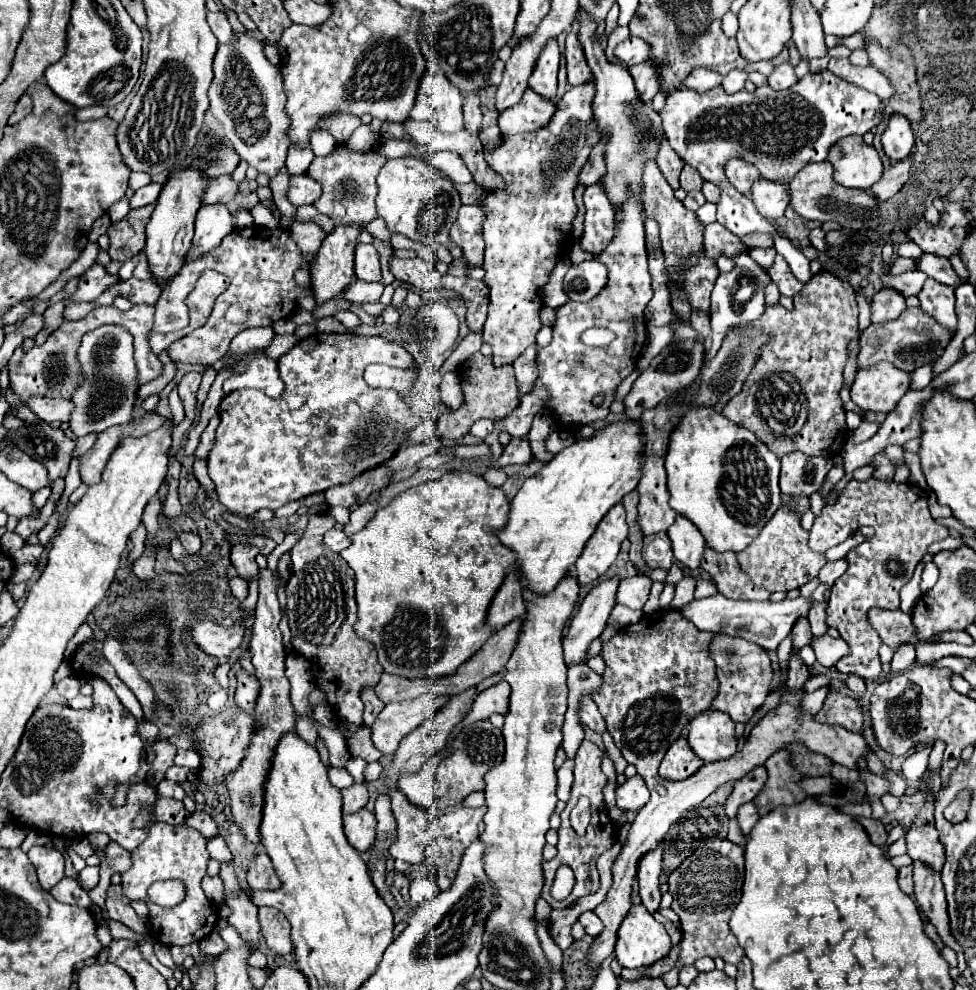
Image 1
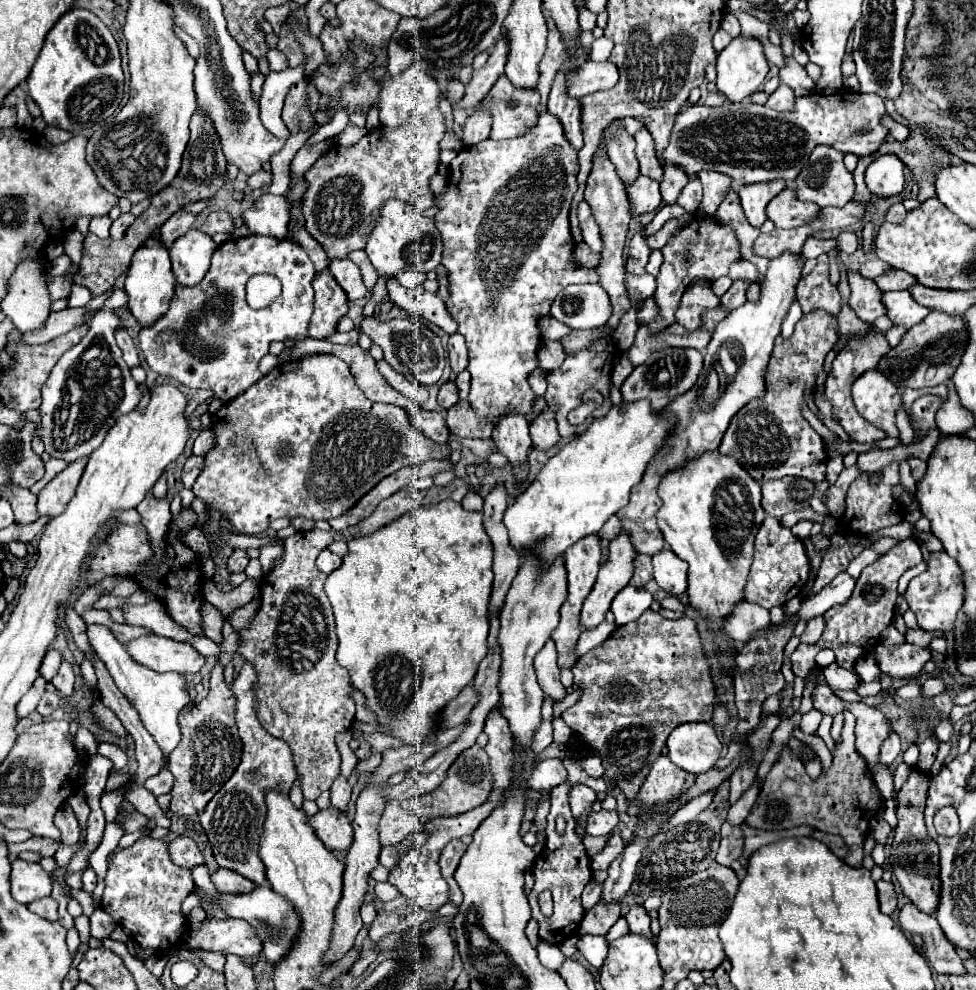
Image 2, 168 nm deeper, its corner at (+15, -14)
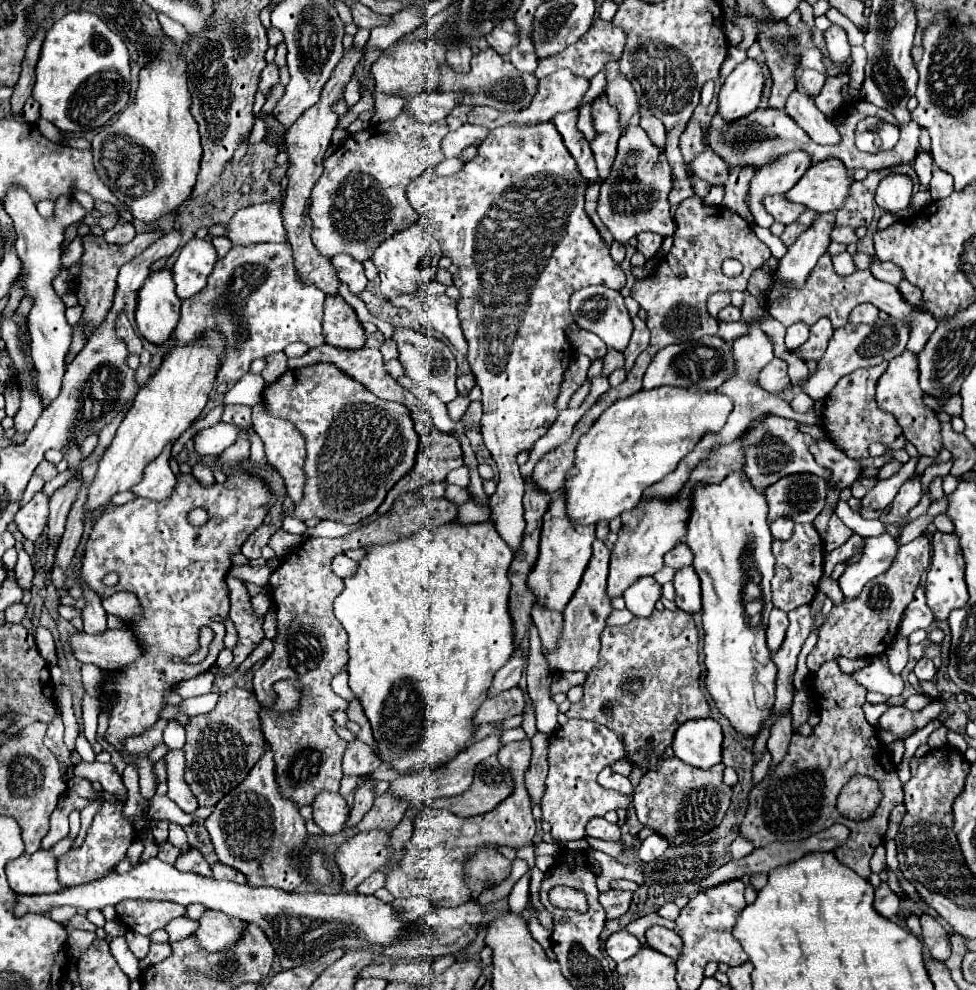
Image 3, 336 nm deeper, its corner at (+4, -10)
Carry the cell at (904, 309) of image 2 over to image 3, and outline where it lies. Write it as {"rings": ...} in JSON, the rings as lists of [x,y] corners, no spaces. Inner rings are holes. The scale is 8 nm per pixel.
{"rings":[[[824,254],[816,268],[808,274],[808,280],[806,280],[806,286],[804,288],[792,288],[788,289],[787,284],[781,282],[776,273],[770,276],[770,286],[768,286],[768,292],[766,292],[766,302],[771,301],[770,314],[772,318],[776,318],[778,322],[782,322],[786,328],[796,324],[796,322],[804,322],[808,326],[814,326],[822,316],[830,318],[832,322],[832,328],[840,328],[846,324],[848,320],[848,314],[852,312],[852,308],[856,308],[858,304],[862,302],[870,302],[874,304],[878,310],[886,312],[888,316],[894,316],[894,318],[906,318],[910,316],[912,318],[912,334],[910,334],[910,342],[908,342],[908,350],[912,352],[922,352],[924,344],[930,340],[932,332],[936,330],[938,326],[937,320],[934,320],[930,314],[922,314],[922,312],[916,312],[914,306],[910,306],[908,302],[904,302],[904,298],[900,296],[898,288],[892,286],[892,284],[884,284],[880,280],[876,280],[872,276],[870,270],[856,270],[854,274],[850,276],[838,276],[832,268],[832,262],[830,262],[830,256]]]}

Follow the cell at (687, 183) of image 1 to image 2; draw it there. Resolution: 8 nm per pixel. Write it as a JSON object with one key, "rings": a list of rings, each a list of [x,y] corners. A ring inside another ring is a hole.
{"rings":[[[667,164],[665,166],[665,176],[661,180],[661,196],[663,196],[663,202],[665,204],[675,204],[677,202],[677,196],[681,194],[681,190],[685,188],[685,184],[689,182],[687,174],[673,166],[673,164]]]}

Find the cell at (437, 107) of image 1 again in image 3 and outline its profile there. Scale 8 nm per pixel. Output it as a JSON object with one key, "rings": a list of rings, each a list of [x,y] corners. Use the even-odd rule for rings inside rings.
{"rings":[[[416,40],[416,42],[396,42],[390,48],[382,50],[378,60],[372,64],[372,74],[376,80],[376,88],[384,94],[396,92],[402,98],[408,96],[416,96],[422,94],[426,90],[436,90],[438,82],[440,82],[440,72],[436,72],[436,60],[432,58],[430,48],[426,46],[426,42]]]}

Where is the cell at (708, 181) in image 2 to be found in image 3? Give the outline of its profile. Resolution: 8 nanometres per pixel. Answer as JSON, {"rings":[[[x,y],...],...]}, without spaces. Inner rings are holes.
{"rings":[[[710,148],[700,152],[696,156],[696,160],[692,160],[692,172],[694,172],[696,178],[706,180],[706,182],[716,184],[716,186],[724,184],[726,178],[728,178],[728,166]]]}

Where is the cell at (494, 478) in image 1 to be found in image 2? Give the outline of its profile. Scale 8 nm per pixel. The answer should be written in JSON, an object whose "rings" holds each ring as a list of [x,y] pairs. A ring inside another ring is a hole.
{"rings":[[[469,492],[469,494],[463,498],[461,506],[463,506],[465,510],[481,510],[481,508],[483,508],[483,498],[481,498],[479,492]]]}

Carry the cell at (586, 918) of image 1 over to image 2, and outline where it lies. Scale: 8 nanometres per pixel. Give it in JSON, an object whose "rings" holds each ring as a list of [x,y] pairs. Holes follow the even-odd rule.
{"rings":[[[581,934],[577,940],[577,952],[581,952],[589,964],[595,968],[601,968],[605,956],[607,956],[607,942],[603,936],[593,934]]]}

